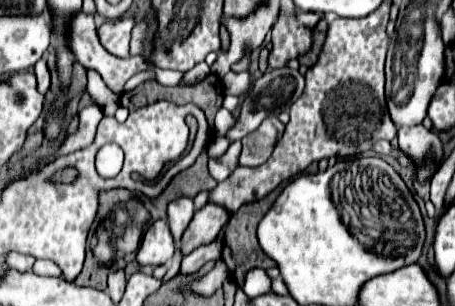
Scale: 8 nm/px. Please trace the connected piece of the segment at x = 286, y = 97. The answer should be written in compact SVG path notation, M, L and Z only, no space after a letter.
M281 67L281 69L269 69L265 71L259 79L255 79L249 87L249 91L245 95L239 97L239 113L237 113L237 121L235 125L227 131L227 139L229 141L239 141L243 139L245 135L249 135L251 131L255 131L261 121L265 117L271 117L271 115L277 115L281 111L289 111L291 103L297 101L297 97L303 93L303 87L305 87L305 79L303 75L297 71L297 69L289 69L289 67Z

